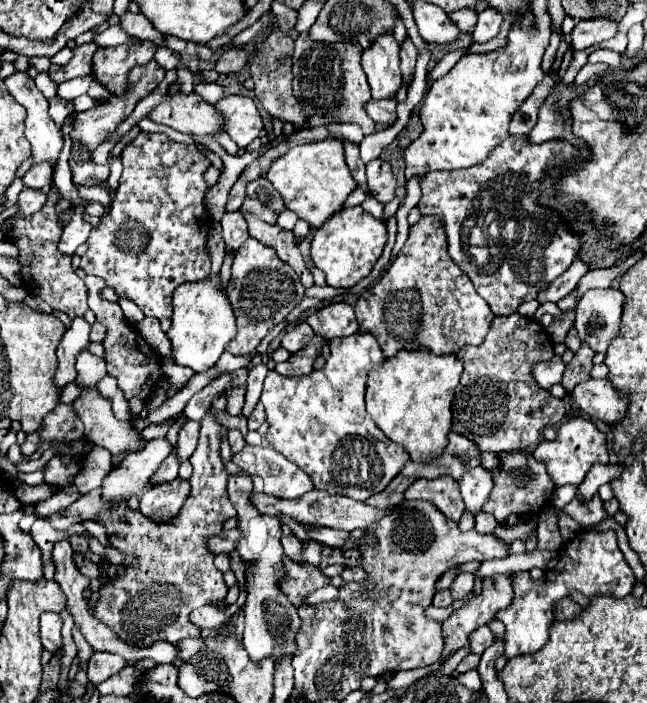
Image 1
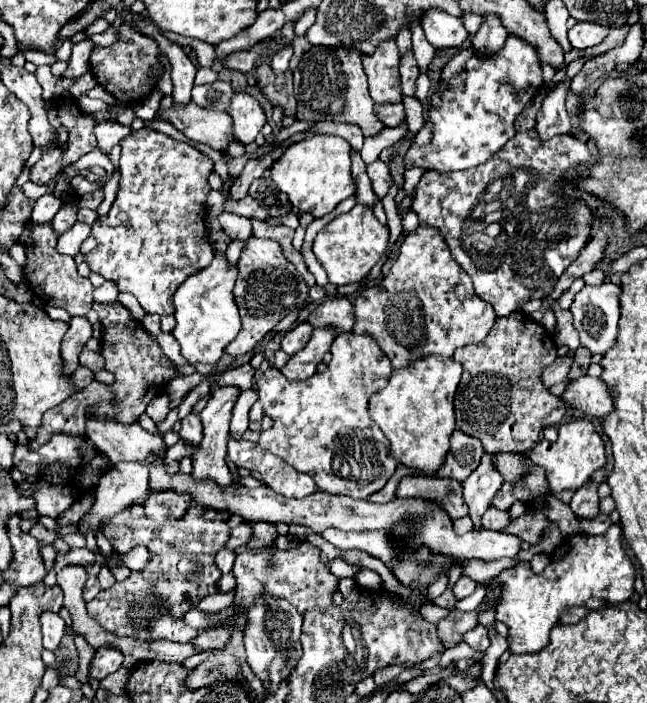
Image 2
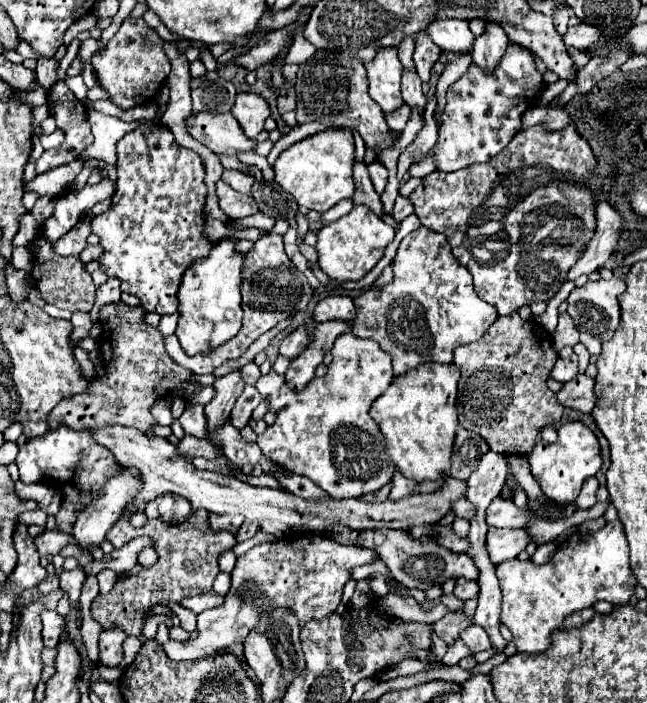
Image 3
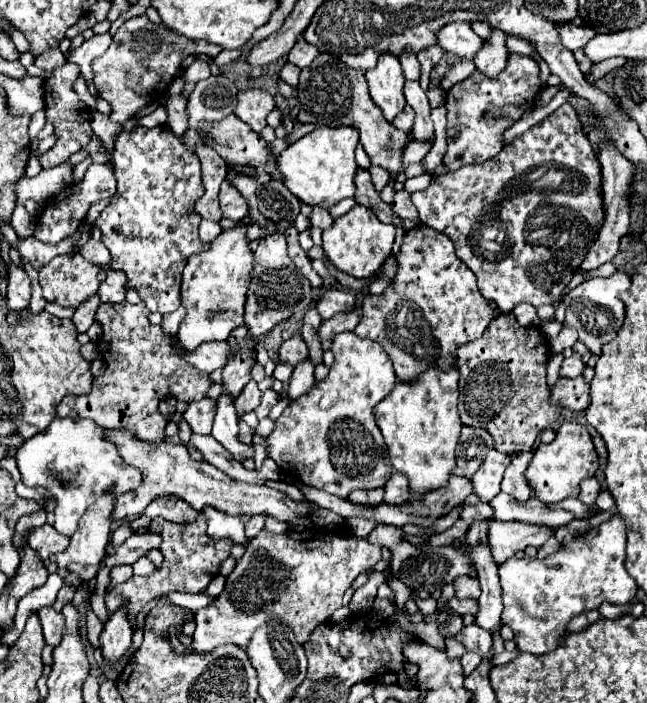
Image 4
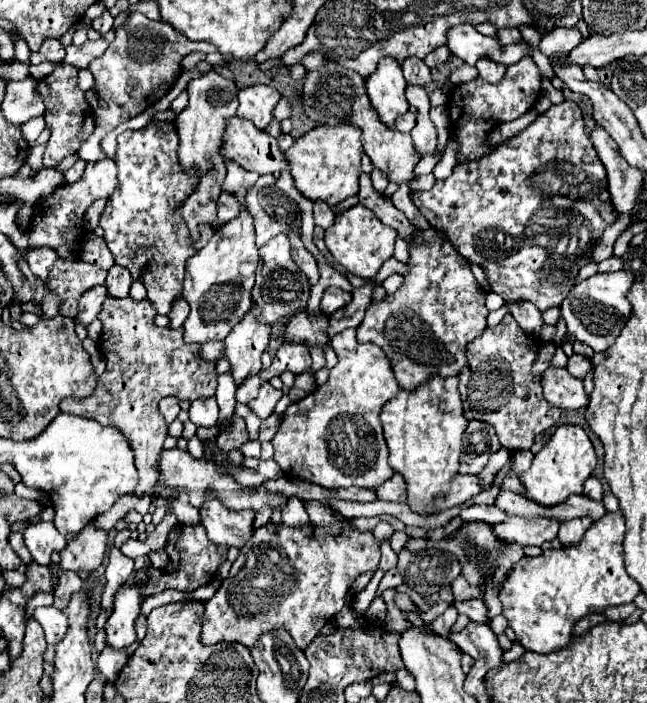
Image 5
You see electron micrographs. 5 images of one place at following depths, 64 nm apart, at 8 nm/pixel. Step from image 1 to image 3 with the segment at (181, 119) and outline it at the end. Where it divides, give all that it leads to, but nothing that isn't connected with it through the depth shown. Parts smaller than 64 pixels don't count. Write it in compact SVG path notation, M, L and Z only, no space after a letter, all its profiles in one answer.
M192 112L186 118L188 134L216 154L236 156L236 152L254 150L256 140L244 136L240 124L230 112L212 116L212 112Z

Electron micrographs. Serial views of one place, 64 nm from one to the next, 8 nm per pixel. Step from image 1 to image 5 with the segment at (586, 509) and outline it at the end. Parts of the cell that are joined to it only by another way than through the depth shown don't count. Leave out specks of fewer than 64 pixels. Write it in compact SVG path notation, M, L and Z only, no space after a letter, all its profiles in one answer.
M588 478L584 482L584 492L582 494L588 496L588 498L592 498L592 500L600 500L602 494L604 494L604 490L602 490L602 484L598 482L598 478Z

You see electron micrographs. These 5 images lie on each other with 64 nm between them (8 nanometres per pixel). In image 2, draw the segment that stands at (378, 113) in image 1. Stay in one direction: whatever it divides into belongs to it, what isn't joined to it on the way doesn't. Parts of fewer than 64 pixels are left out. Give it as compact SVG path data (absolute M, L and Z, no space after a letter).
M376 104L376 116L386 126L396 126L404 118L404 104Z

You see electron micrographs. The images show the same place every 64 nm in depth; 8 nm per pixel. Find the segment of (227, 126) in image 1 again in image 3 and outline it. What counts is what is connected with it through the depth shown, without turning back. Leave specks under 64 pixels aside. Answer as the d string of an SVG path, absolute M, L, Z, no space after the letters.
M252 92L238 94L230 112L240 122L240 128L244 128L244 134L248 138L256 138L264 128L264 120L270 116L266 100Z

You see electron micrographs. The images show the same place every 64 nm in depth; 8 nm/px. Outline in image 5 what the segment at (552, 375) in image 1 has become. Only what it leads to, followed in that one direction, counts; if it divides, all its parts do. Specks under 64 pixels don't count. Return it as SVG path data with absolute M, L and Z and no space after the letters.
M572 354L570 358L568 358L568 372L574 376L574 378L584 378L588 372L592 370L592 366L590 366L590 360L588 358L584 358L584 356L580 356L580 354Z

